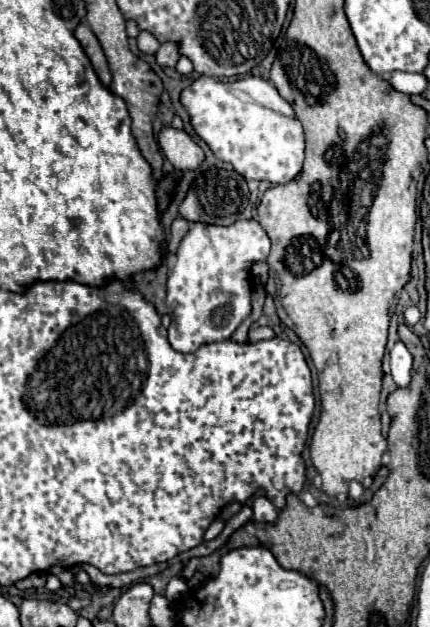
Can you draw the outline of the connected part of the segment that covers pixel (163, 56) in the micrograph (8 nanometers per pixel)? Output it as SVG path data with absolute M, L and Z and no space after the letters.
M167 41L167 43L161 43L159 51L157 51L157 63L161 67L175 67L175 63L179 61L179 45L173 43L173 41Z

